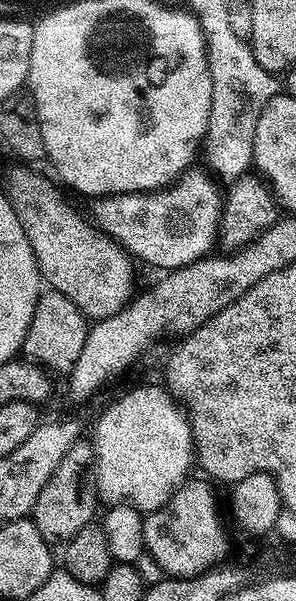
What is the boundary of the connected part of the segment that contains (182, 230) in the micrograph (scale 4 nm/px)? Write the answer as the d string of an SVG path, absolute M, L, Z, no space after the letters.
M190 171L162 191L111 193L98 197L92 202L91 220L130 258L146 261L160 271L182 269L206 256L217 239L223 195L217 191L218 182L205 173Z

